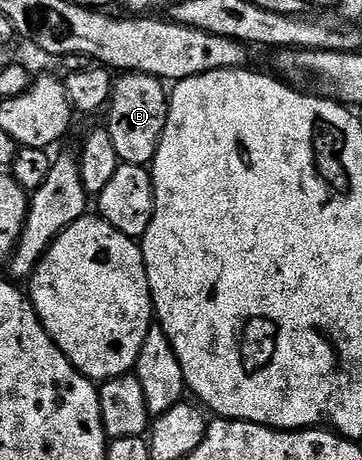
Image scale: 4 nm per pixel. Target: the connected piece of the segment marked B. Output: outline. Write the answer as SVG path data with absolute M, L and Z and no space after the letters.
M130 71L121 74L112 84L112 97L108 101L106 116L108 124L106 130L110 141L114 141L116 158L120 163L129 163L139 167L148 167L153 157L156 156L156 146L160 144L160 138L164 132L164 126L168 120L169 92L164 91L165 84L152 75L143 75L141 71Z

